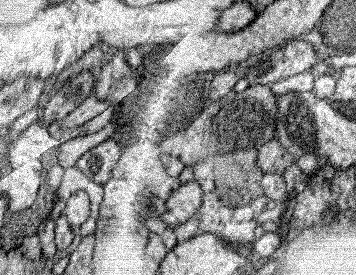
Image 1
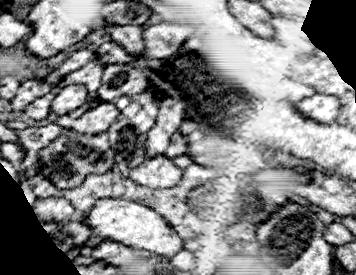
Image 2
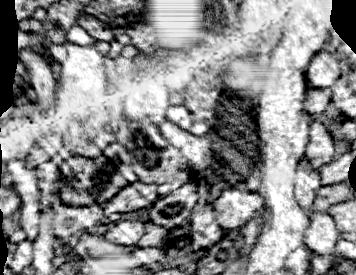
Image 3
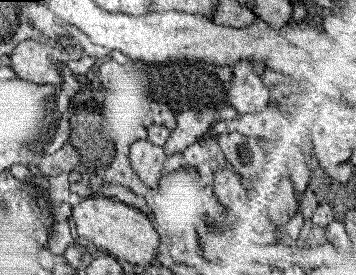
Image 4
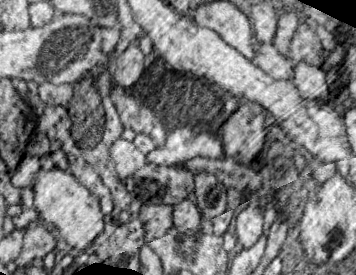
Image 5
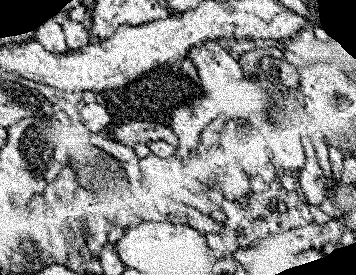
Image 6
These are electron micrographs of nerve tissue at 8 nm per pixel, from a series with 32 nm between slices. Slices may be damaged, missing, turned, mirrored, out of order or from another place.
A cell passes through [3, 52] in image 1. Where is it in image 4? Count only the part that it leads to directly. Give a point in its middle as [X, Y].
[300, 52]

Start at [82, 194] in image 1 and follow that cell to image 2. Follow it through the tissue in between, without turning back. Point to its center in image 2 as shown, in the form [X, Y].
[74, 95]

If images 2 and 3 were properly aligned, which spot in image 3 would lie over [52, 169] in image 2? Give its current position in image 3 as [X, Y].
[60, 183]

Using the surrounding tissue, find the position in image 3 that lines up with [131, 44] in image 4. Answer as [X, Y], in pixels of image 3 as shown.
[274, 95]

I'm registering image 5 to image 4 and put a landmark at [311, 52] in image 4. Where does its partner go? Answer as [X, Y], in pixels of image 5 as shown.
[322, 128]

